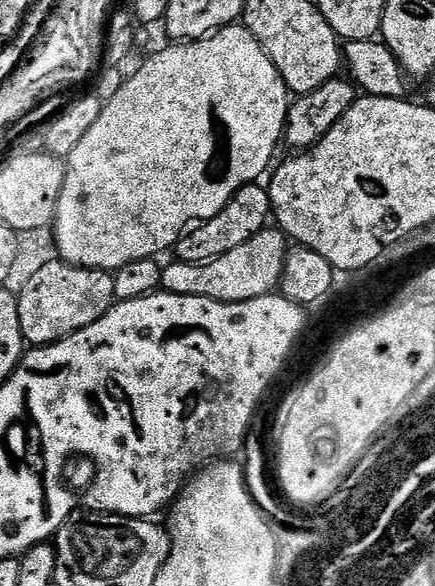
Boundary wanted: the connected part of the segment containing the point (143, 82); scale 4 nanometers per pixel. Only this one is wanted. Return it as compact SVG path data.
M230 26L206 36L204 40L173 42L168 46L170 48L155 53L146 64L139 65L134 76L126 75L122 79L121 88L115 98L102 103L95 126L87 130L86 136L79 141L79 146L75 146L75 150L71 150L67 157L63 190L59 194L57 214L51 225L51 233L53 232L57 239L56 255L67 264L74 264L77 268L101 268L105 272L114 273L118 268L127 266L127 262L160 257L160 252L165 252L168 248L170 251L176 245L177 239L186 228L207 218L215 218L215 214L219 214L219 210L223 210L223 206L231 202L231 198L240 188L260 181L260 176L264 177L267 169L274 163L273 151L277 144L279 148L283 140L285 115L291 96L283 78L259 46L259 42L253 39L253 35L244 26Z

